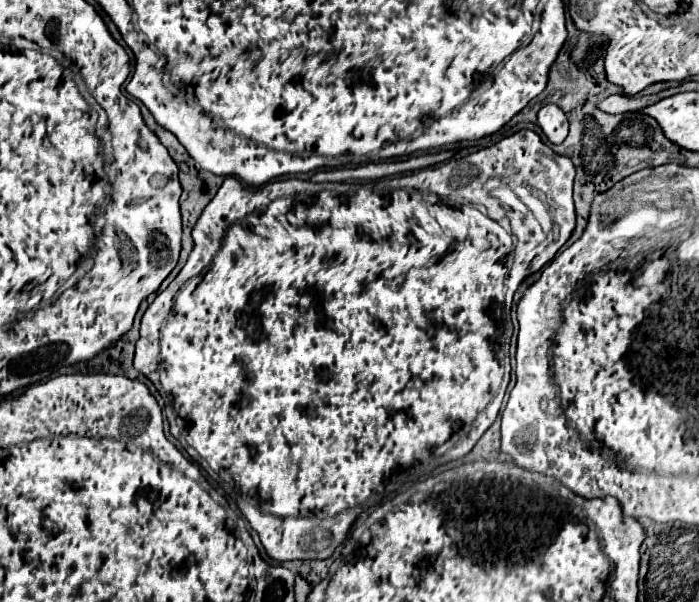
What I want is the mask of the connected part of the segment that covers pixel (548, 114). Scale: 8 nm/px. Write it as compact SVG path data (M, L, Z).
M545 105L539 111L537 121L539 121L543 133L547 135L547 139L553 145L559 145L559 143L565 141L565 137L569 133L569 121L567 121L565 113L557 105Z

